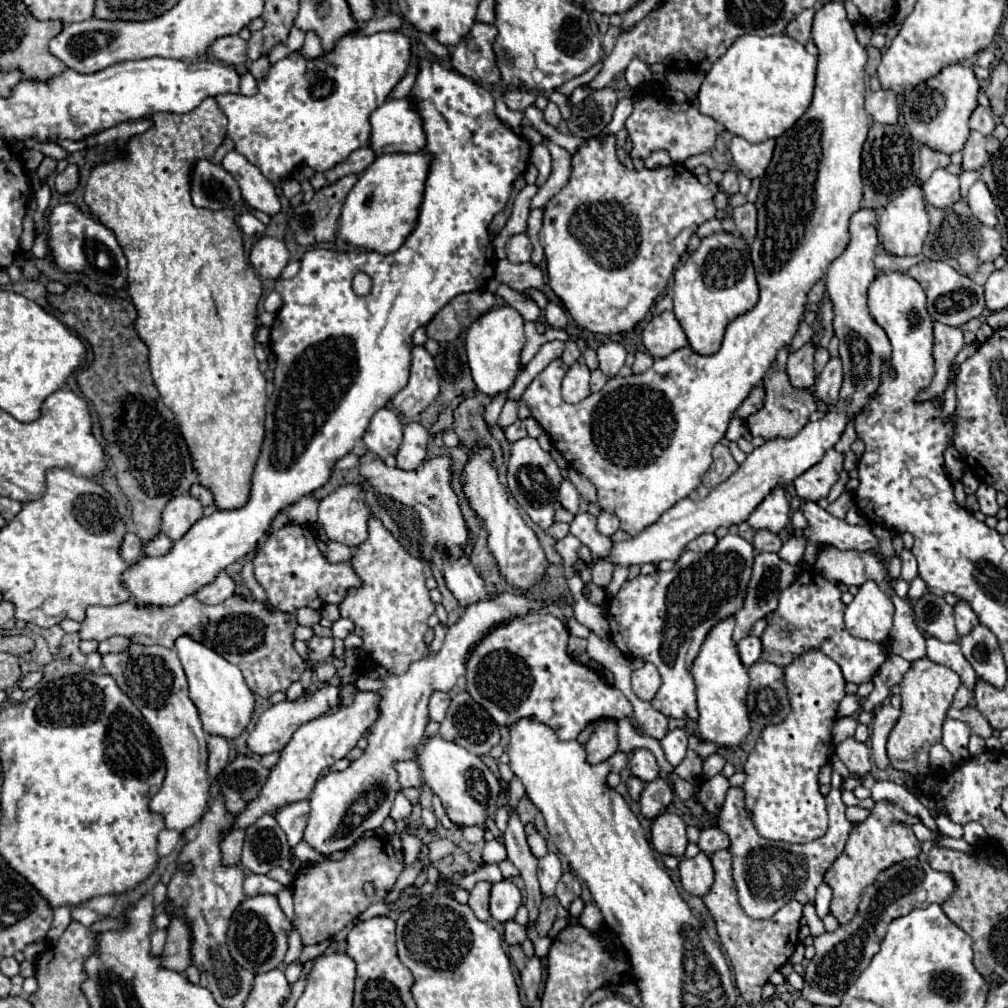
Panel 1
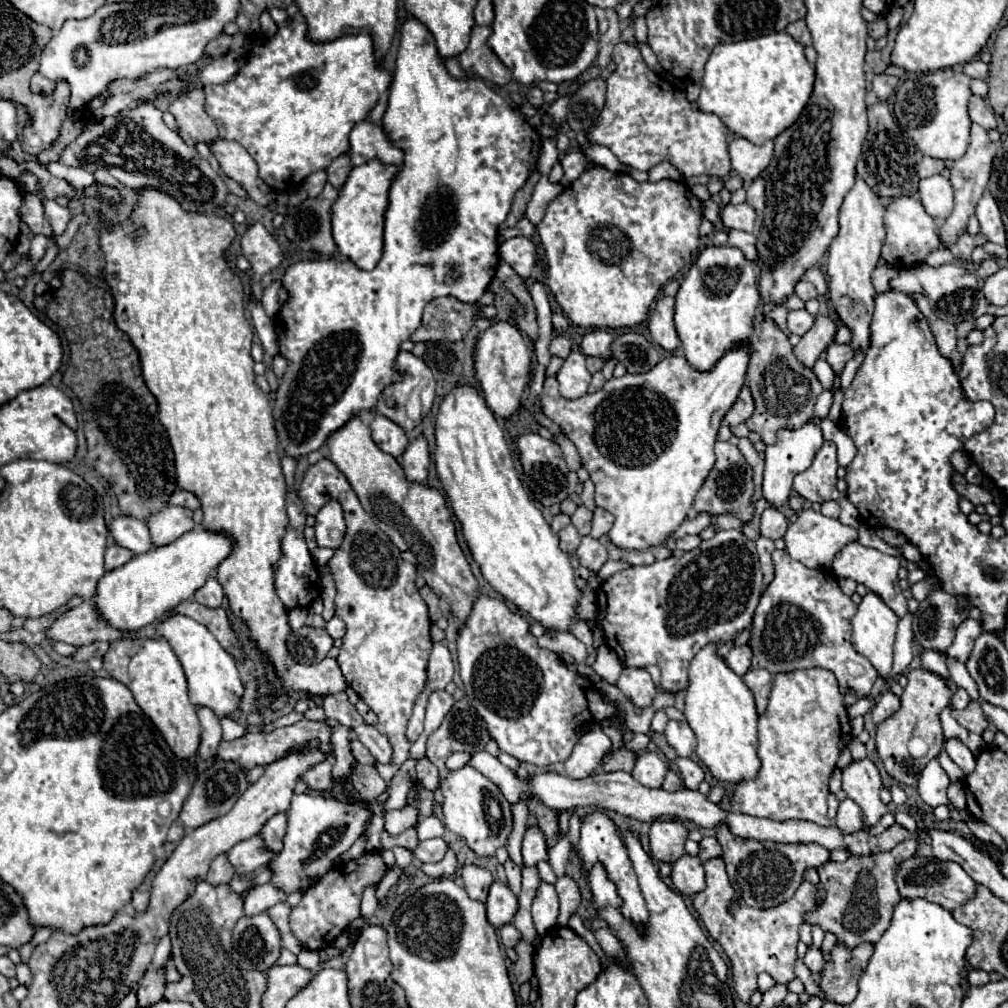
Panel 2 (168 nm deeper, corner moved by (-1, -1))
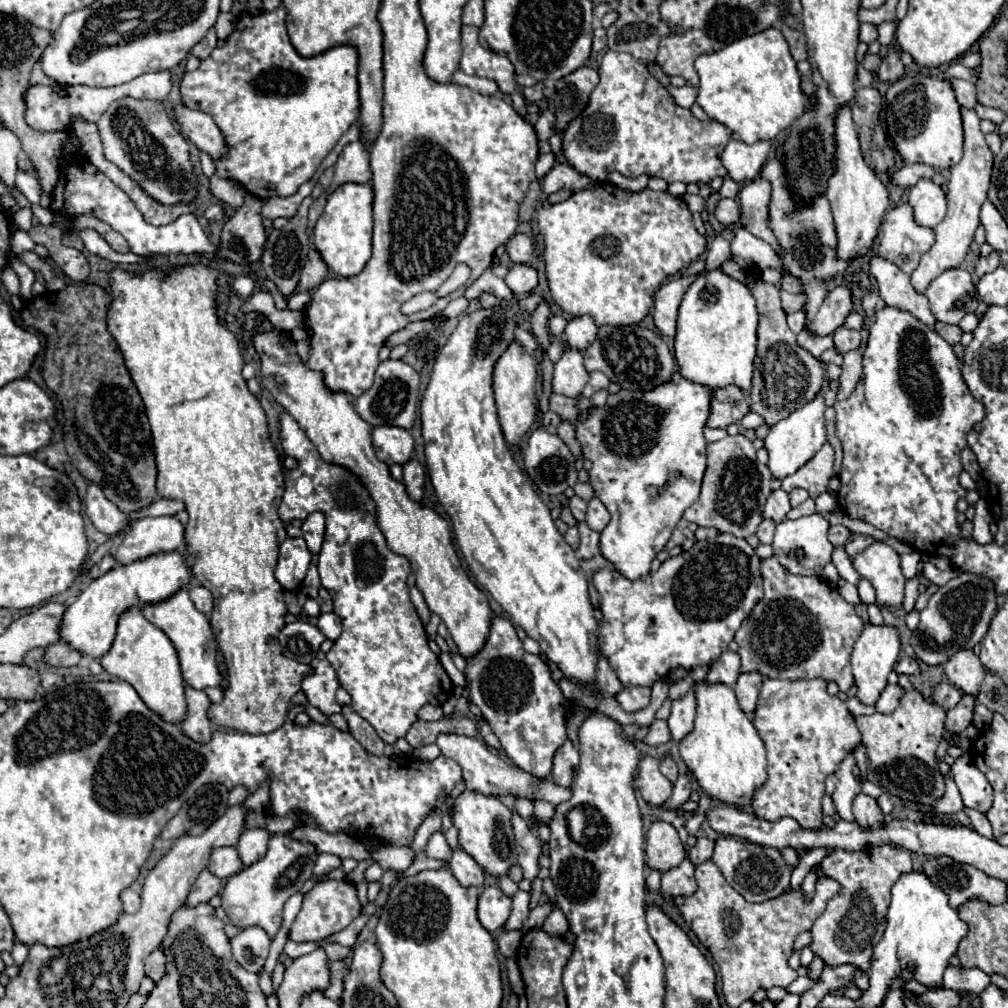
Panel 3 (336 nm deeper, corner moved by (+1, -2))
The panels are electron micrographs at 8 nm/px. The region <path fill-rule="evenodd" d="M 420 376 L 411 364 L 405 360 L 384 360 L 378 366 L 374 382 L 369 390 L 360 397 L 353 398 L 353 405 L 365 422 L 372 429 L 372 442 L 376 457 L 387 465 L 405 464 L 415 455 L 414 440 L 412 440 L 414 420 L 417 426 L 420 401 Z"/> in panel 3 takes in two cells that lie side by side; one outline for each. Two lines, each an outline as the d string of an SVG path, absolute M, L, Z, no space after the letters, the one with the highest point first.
M384 360L375 372L371 388L360 397L353 398L354 408L370 426L396 426L412 431L414 420L416 426L418 422L420 381L419 372L416 372L415 368L405 360Z
M380 425L372 429L372 442L376 457L387 465L405 464L415 455L413 432L396 426Z

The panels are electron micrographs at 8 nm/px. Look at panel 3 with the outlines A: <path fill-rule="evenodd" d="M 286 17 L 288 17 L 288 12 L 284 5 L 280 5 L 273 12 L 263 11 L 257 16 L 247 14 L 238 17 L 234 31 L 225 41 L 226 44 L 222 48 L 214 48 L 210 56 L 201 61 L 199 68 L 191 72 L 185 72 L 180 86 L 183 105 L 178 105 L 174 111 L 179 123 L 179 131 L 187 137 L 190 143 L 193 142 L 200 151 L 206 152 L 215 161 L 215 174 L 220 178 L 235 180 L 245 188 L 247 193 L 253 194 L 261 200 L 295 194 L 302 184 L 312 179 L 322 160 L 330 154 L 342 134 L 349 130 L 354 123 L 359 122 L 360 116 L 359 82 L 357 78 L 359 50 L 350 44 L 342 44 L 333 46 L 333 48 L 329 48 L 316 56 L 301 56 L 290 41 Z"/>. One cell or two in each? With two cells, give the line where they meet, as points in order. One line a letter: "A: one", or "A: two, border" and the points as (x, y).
A: two, border (183, 105), (204, 111), (226, 140), (229, 150), (215, 161)

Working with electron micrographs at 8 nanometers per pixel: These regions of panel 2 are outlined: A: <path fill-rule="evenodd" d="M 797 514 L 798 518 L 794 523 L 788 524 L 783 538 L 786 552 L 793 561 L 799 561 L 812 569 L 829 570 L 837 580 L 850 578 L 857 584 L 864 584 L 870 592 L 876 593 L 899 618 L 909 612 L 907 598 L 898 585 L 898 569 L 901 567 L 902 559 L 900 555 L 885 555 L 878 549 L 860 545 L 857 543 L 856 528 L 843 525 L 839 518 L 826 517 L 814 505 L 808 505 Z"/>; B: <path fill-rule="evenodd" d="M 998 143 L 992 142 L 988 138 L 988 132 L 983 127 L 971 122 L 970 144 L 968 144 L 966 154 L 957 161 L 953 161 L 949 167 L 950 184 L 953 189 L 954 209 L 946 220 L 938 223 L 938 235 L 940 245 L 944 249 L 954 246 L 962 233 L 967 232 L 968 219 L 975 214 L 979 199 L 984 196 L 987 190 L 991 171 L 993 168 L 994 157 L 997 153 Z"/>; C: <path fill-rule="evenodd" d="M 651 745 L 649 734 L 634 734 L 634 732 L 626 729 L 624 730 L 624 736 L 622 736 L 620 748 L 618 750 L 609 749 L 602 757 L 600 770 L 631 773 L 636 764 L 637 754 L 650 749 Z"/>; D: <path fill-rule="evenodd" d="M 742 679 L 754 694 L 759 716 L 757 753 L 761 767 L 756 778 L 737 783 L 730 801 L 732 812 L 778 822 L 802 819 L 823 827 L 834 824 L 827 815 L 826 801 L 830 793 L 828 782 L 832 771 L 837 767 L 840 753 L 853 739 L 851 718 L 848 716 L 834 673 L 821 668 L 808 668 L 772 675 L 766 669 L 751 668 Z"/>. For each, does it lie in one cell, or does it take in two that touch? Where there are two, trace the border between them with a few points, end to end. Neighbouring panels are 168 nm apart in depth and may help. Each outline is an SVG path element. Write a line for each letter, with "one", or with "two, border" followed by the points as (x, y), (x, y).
A: two, border (856, 542), (848, 542), (834, 556), (830, 563), (830, 570)
B: one
C: two, border (635, 734), (626, 746), (637, 753)
D: two, border (775, 675), (766, 708), (759, 716)

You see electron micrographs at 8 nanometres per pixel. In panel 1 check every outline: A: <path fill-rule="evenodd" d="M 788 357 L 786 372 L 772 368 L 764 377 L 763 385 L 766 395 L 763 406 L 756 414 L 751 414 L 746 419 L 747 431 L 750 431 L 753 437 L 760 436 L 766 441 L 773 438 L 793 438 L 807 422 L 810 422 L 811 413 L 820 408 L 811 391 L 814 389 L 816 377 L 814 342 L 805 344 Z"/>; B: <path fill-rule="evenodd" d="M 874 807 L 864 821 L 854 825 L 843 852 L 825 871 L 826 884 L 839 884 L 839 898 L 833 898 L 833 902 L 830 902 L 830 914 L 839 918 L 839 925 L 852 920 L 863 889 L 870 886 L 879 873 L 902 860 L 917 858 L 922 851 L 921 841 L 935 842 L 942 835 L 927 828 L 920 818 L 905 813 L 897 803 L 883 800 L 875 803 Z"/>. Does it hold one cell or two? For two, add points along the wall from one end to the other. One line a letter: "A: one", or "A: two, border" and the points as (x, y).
A: two, border (786, 372), (788, 381), (793, 386), (810, 390)
B: two, border (920, 823), (916, 822), (911, 827), (912, 832), (920, 841)

